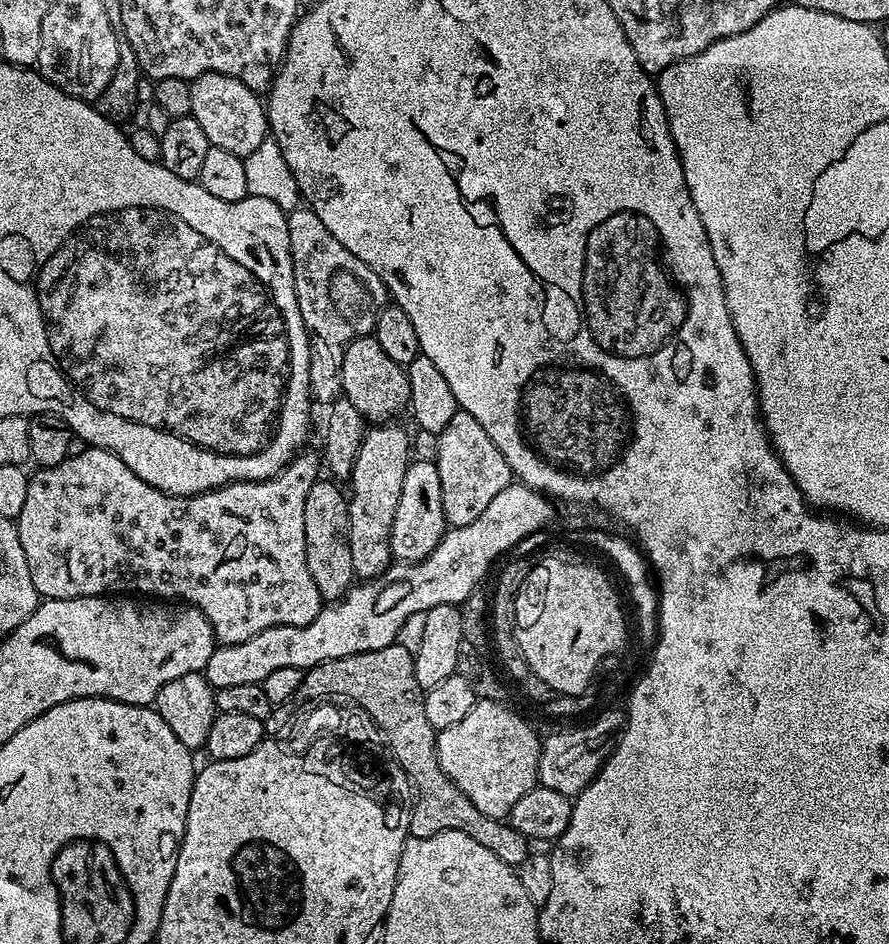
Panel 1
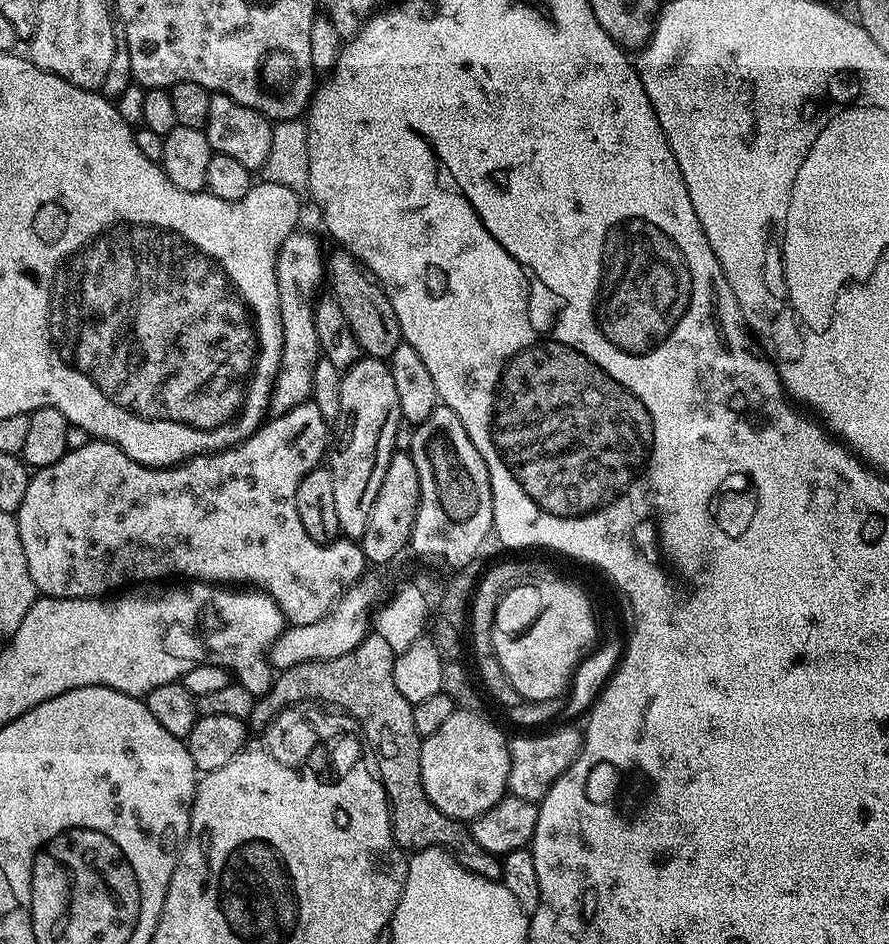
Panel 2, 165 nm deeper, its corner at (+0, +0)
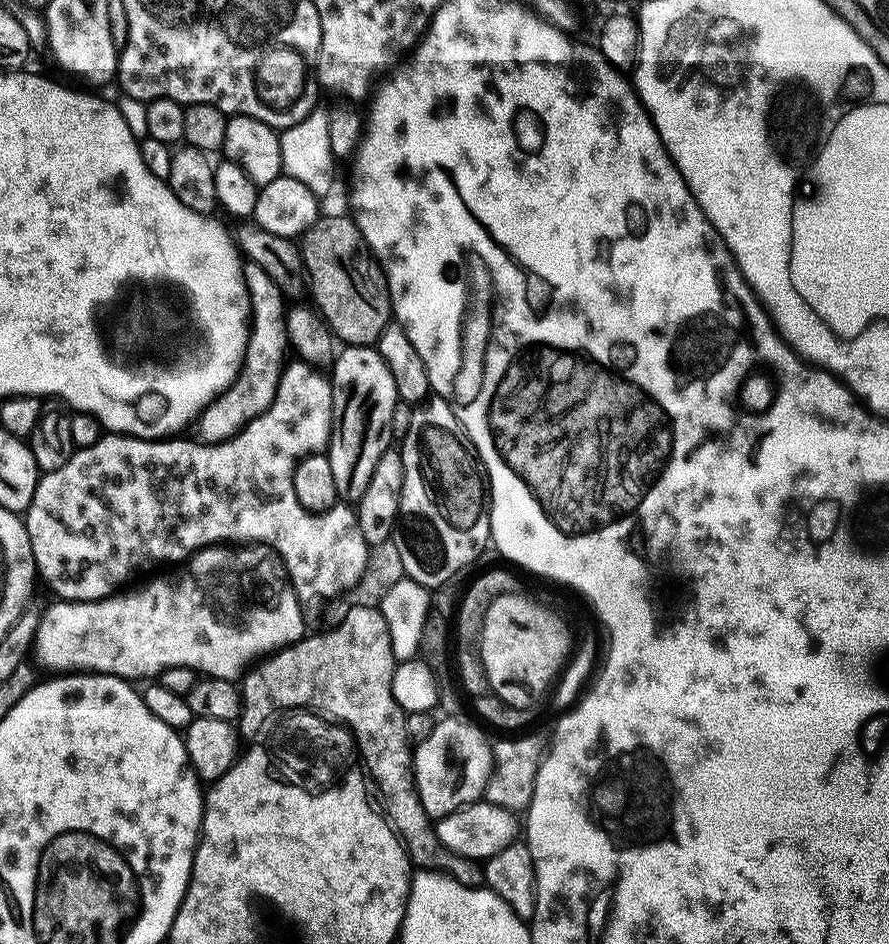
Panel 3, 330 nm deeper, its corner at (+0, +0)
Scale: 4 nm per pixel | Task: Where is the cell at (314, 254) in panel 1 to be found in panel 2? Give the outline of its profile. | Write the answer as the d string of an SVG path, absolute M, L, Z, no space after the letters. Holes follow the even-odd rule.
M293 230L280 244L280 253L276 256L276 281L280 290L280 316L284 319L284 347L282 349L282 363L278 369L274 385L275 403L280 403L281 409L297 408L313 395L316 362L321 359L322 349L316 335L314 323L313 300L317 295L316 287L320 284L320 244L308 232Z

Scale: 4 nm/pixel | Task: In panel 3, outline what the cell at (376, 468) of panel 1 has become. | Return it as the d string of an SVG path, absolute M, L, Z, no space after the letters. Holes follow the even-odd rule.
M362 344L344 346L337 351L336 359L330 369L332 381L332 439L328 441L326 455L330 462L330 470L334 474L334 486L338 486L338 497L345 505L355 506L360 503L362 494L366 494L366 486L370 486L370 477L374 474L374 466L378 466L378 458L390 447L388 431L392 428L392 415L396 412L398 397L394 390L394 378L390 378L390 370L380 357L375 347Z

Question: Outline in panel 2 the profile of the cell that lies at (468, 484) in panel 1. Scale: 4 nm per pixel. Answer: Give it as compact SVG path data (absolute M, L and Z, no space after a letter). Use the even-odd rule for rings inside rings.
M438 406L428 419L432 428L436 428L436 440L432 440L432 464L436 464L436 480L440 480L440 494L452 520L472 521L482 508L492 508L492 483L488 477L488 467L478 454L474 442L470 442L470 434L466 434L466 426L454 414L454 410Z

